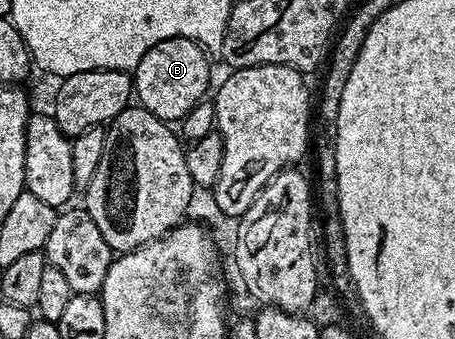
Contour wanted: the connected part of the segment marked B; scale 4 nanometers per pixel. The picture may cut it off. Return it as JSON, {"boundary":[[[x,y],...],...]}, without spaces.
{"boundary":[[[172,37],[152,45],[132,72],[132,91],[137,102],[156,118],[170,125],[177,124],[197,103],[203,102],[211,90],[210,63],[206,58],[207,52],[200,44],[184,37]]]}

